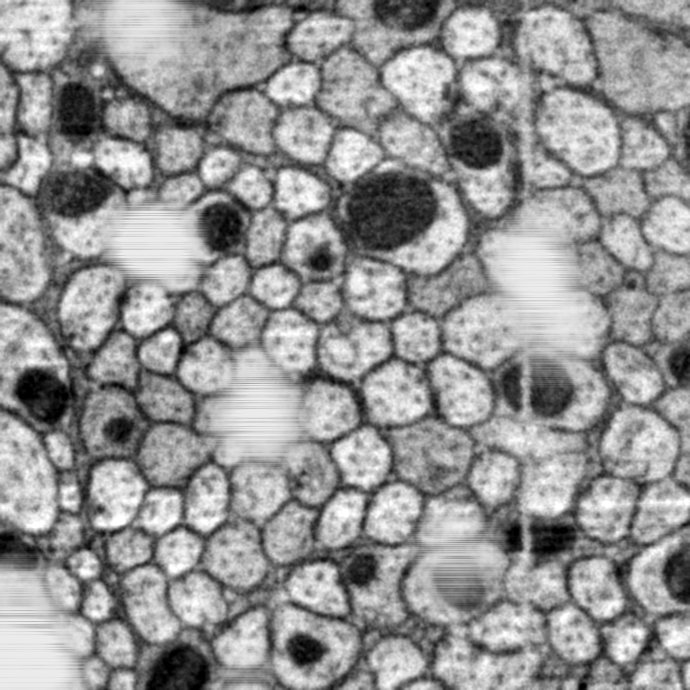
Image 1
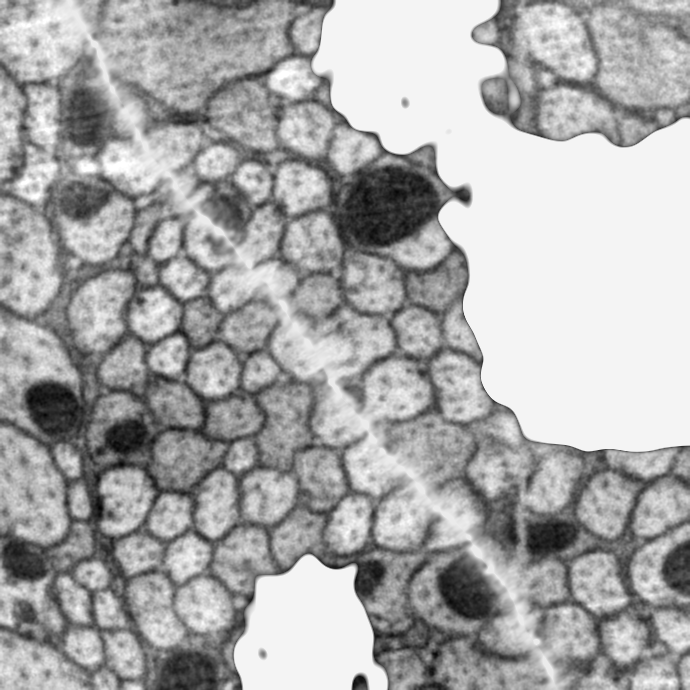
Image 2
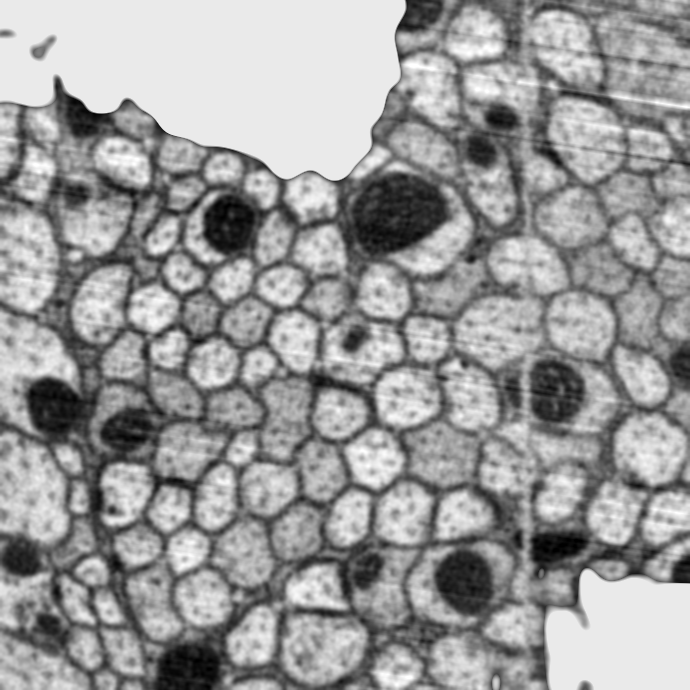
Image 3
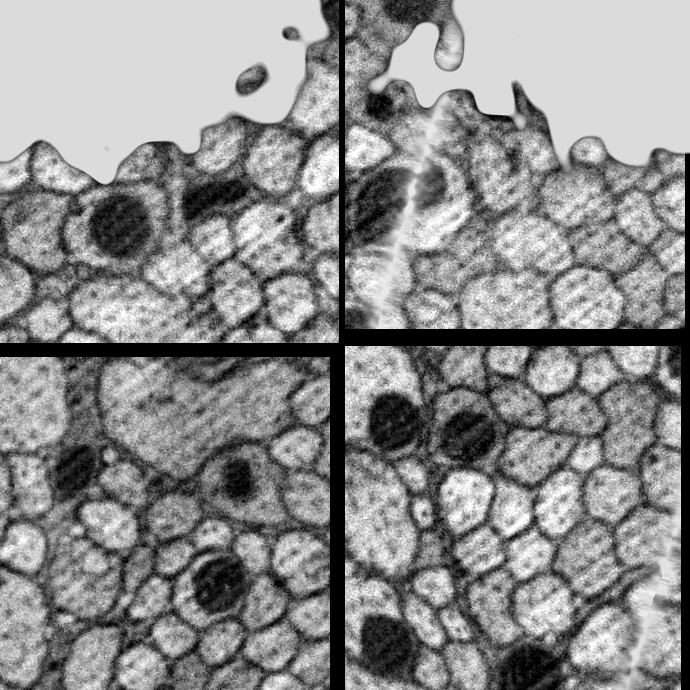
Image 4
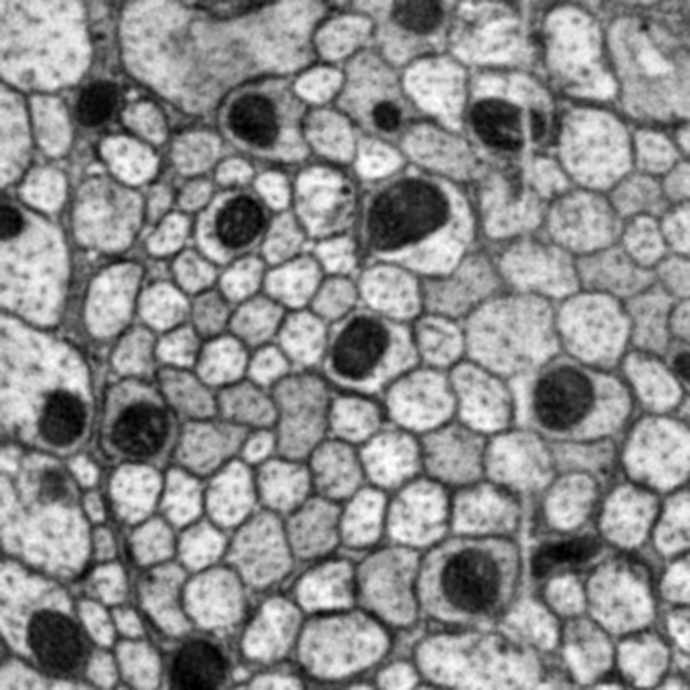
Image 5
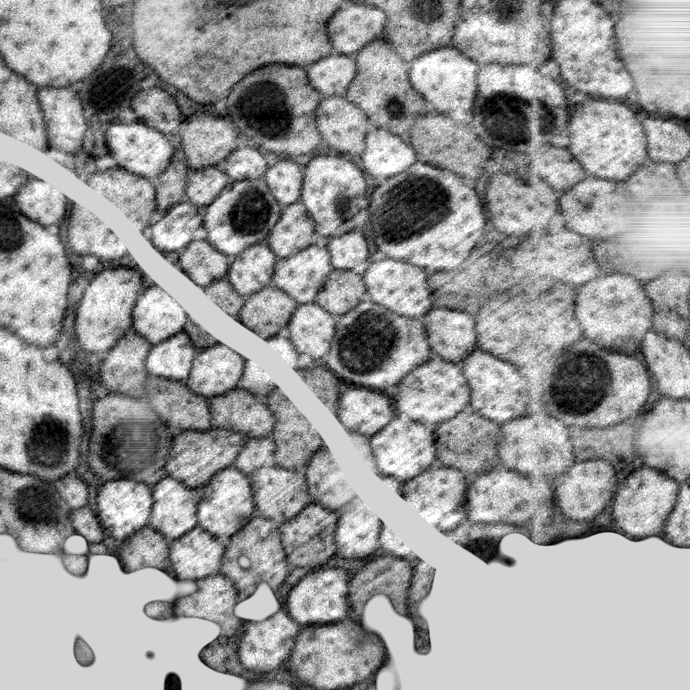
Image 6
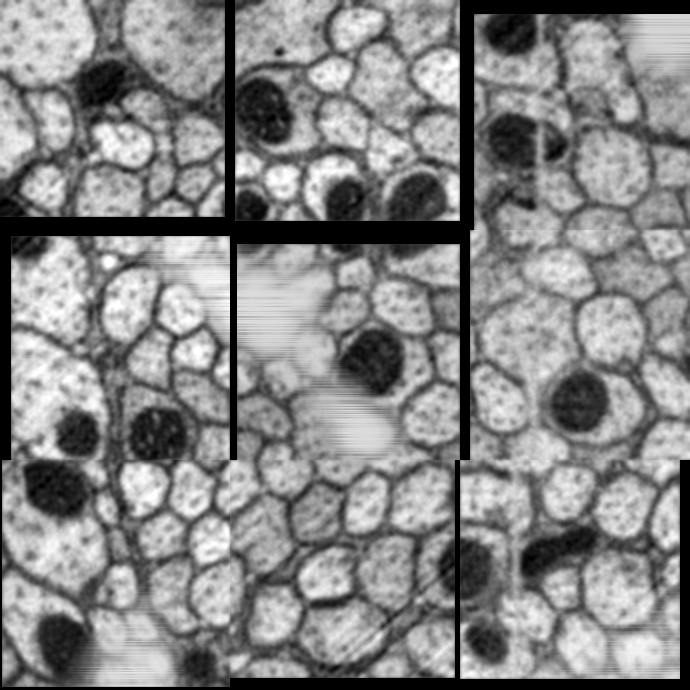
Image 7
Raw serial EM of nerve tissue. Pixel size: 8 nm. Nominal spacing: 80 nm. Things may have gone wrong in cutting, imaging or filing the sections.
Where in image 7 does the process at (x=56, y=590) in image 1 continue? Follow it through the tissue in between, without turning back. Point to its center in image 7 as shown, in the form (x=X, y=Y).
(x=107, y=627)

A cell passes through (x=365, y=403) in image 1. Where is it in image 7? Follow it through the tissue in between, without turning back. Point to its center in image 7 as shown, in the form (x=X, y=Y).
(x=437, y=416)

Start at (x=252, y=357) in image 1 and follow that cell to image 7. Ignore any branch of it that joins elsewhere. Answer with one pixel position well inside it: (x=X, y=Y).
(x=280, y=378)

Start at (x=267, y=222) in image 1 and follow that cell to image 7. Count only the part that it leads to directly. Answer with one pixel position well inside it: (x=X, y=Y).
(x=297, y=252)

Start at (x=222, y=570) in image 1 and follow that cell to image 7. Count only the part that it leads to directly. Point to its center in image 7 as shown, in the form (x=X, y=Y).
(x=260, y=534)

